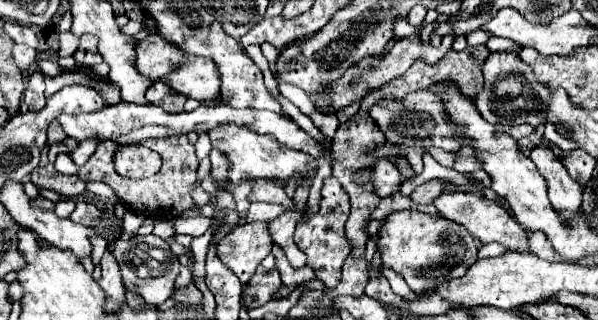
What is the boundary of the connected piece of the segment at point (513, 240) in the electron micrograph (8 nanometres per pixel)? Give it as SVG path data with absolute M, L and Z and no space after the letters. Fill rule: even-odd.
M444 191L442 195L438 195L434 201L434 207L438 211L438 215L448 217L450 221L456 221L460 225L464 225L476 239L480 239L482 243L500 243L512 251L518 253L528 253L528 233L520 227L520 223L514 221L514 217L510 217L500 205L496 205L494 201L486 199L486 197L478 197L474 193L452 193L452 191Z

